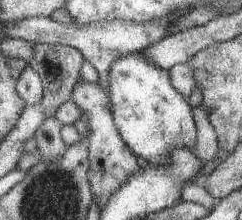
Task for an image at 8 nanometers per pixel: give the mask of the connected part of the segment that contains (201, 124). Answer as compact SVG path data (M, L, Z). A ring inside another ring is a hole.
M202 104L193 109L197 127L197 146L195 154L208 164L216 157L222 157L216 128L209 120L209 112Z

